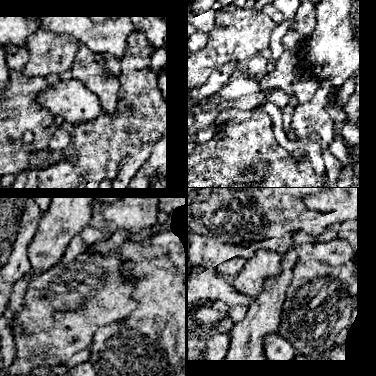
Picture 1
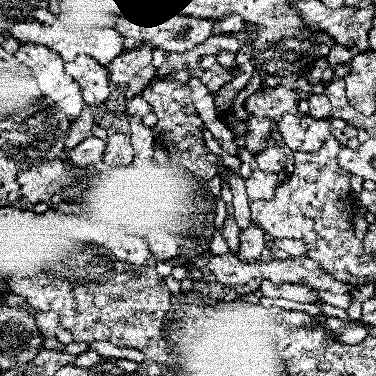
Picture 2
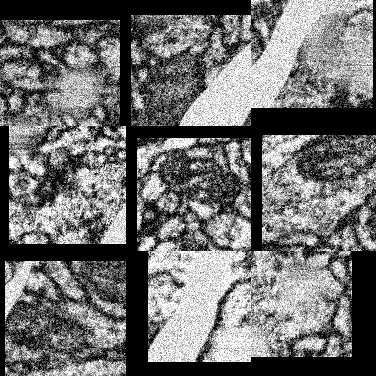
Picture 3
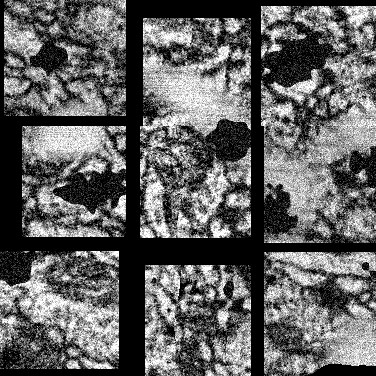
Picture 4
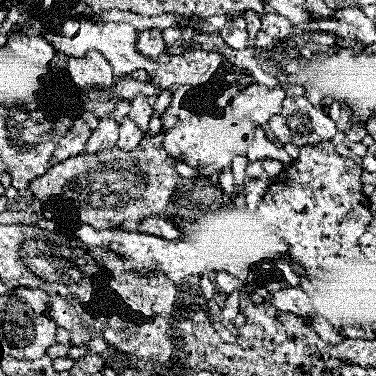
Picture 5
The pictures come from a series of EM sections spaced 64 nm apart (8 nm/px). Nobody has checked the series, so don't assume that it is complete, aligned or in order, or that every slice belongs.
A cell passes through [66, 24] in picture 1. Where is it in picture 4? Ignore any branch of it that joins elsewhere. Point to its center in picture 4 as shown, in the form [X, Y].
[265, 10]

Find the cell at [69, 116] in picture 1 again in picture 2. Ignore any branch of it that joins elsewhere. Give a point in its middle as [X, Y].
[269, 102]

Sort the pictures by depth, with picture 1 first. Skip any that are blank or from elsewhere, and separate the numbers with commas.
1, 4, 2, 3, 5

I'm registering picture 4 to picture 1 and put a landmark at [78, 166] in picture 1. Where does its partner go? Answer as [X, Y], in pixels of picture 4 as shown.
[304, 128]

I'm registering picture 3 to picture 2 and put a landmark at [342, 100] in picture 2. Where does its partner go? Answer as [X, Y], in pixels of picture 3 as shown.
[146, 224]

